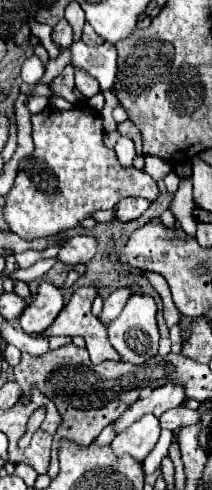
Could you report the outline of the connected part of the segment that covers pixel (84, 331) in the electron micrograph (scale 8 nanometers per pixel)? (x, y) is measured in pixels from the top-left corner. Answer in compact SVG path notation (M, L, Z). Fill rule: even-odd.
M80 287L72 299L64 305L64 309L58 313L50 329L42 333L42 337L50 339L54 335L68 335L68 337L84 337L86 349L90 351L90 361L102 363L102 361L122 361L118 353L108 343L106 327L102 322L90 313L92 301L96 297L96 289L92 287Z

